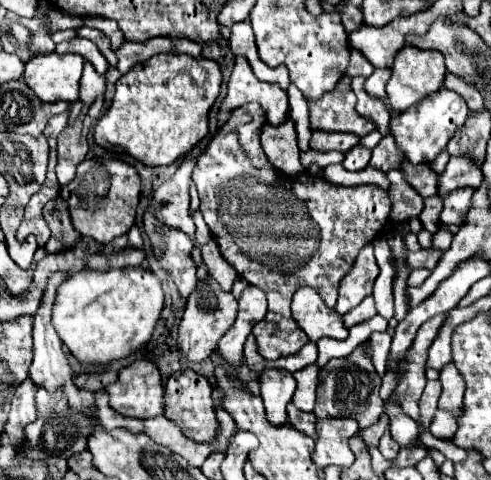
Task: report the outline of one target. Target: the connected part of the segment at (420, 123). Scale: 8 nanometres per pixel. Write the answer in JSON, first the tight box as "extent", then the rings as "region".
{"extent":[390,89,469,163],"region":[[[440,89],[436,95],[430,95],[422,103],[410,107],[410,111],[404,111],[390,121],[390,133],[396,139],[396,145],[404,153],[406,161],[410,163],[432,163],[446,147],[446,143],[454,137],[454,131],[462,127],[468,119],[469,109],[466,101],[458,97],[454,91]]]}

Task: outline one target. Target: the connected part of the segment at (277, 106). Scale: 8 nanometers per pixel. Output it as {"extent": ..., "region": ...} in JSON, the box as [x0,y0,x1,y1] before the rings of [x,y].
{"extent":[220,57,288,125],"region":[[[236,57],[234,71],[228,81],[228,93],[222,101],[220,111],[232,111],[236,107],[242,107],[246,103],[260,103],[266,121],[270,125],[282,125],[288,117],[288,97],[286,91],[282,91],[278,85],[262,83],[256,79],[256,75],[250,69],[250,63],[246,57]]]}

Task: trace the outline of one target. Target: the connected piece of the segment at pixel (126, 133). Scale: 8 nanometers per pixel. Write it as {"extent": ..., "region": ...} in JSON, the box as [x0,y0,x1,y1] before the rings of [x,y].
{"extent":[94,55,222,167],"region":[[[156,55],[140,67],[134,67],[122,75],[116,83],[116,95],[112,107],[94,127],[94,141],[102,149],[130,151],[134,159],[148,167],[170,165],[184,157],[206,133],[208,133],[208,111],[220,93],[222,73],[216,61],[194,59],[190,55]]]}

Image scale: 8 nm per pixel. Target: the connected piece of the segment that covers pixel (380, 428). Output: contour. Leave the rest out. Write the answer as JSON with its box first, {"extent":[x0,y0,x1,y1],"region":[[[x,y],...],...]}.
{"extent":[362,413,390,445],"region":[[[384,413],[382,419],[378,419],[378,423],[374,423],[372,427],[368,427],[368,429],[362,431],[362,439],[364,439],[368,445],[378,445],[380,437],[382,437],[382,435],[386,433],[386,429],[388,429],[388,423],[390,423],[390,419],[388,419],[388,415]]]}

